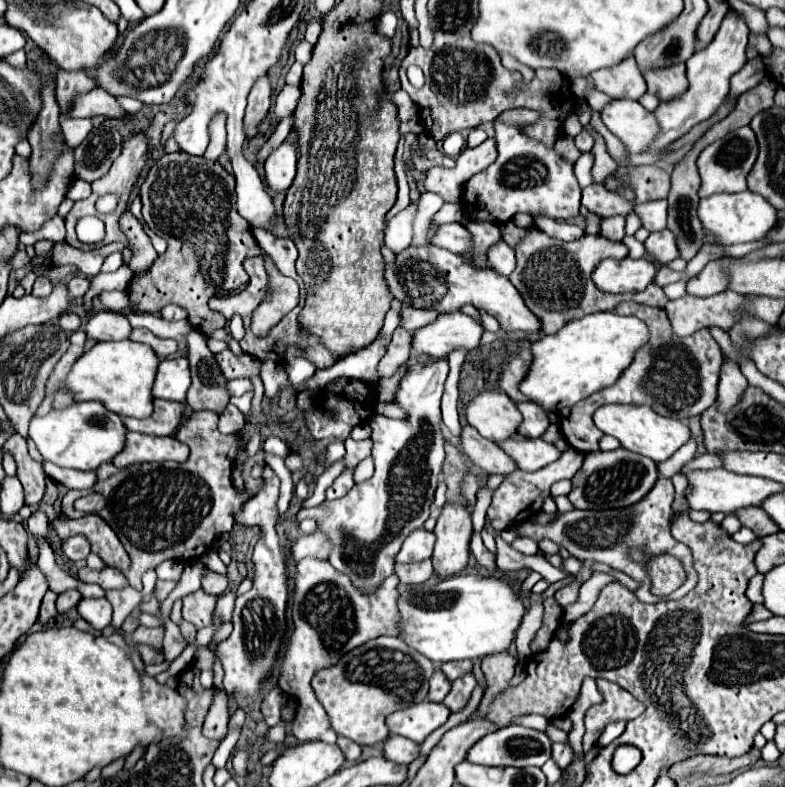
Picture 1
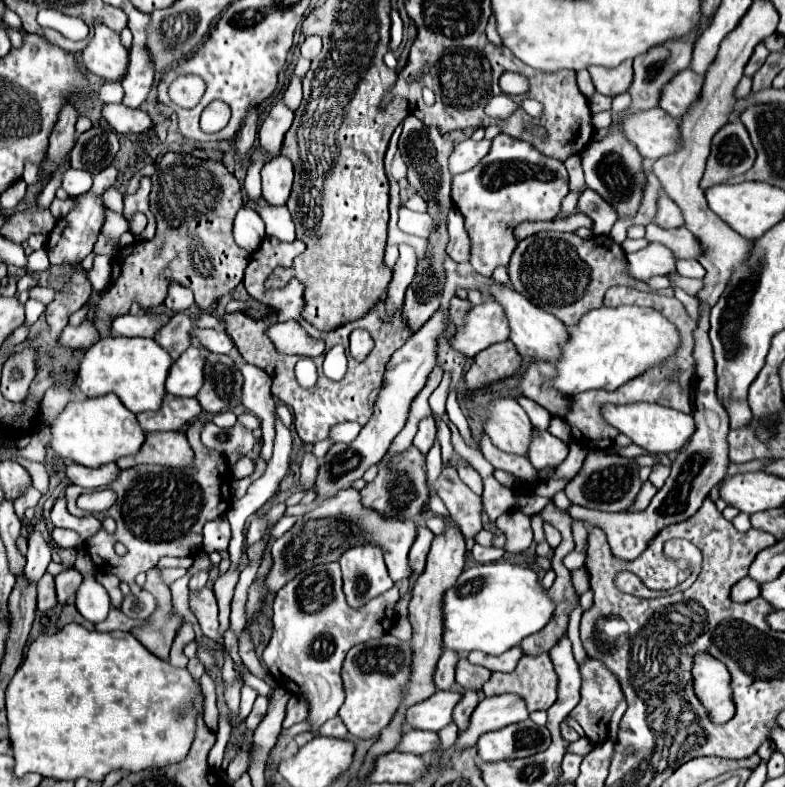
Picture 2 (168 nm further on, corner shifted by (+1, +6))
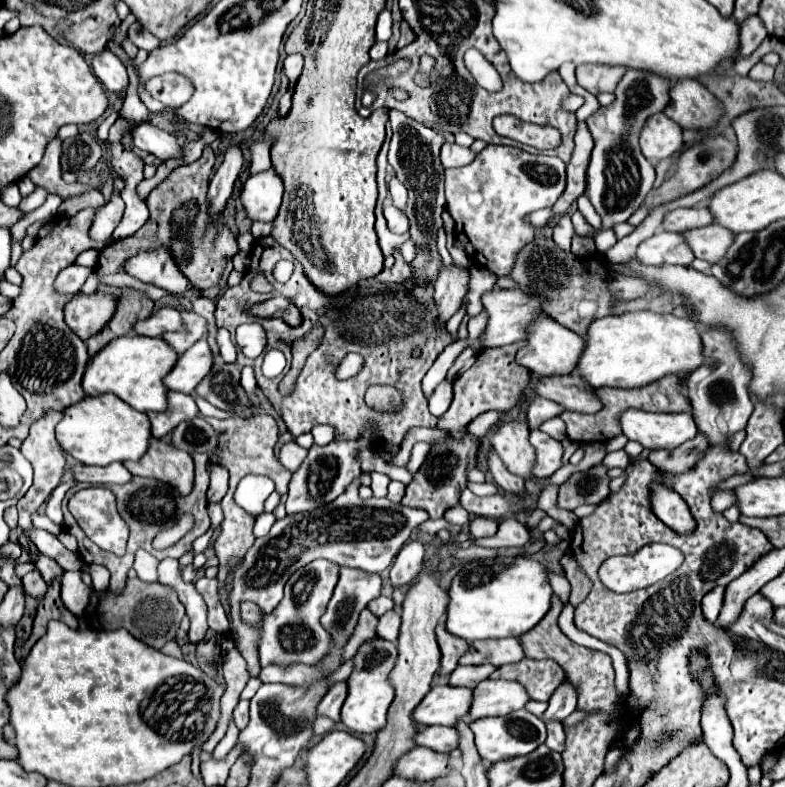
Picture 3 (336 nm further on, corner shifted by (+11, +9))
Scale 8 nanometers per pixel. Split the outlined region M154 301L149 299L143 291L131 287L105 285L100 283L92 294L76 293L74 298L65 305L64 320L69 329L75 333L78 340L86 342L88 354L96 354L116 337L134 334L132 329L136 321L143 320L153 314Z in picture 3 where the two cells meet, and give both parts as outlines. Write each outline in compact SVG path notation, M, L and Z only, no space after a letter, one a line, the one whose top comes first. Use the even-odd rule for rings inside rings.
M100 283L96 291L111 294L116 300L116 306L111 320L87 339L86 344L90 355L98 353L107 342L116 339L116 337L134 334L133 324L154 313L154 301L149 299L143 291L134 289L133 285L131 287L116 287Z
M96 290L92 294L79 292L65 305L64 320L78 340L87 342L111 320L115 306L116 300L111 294Z

